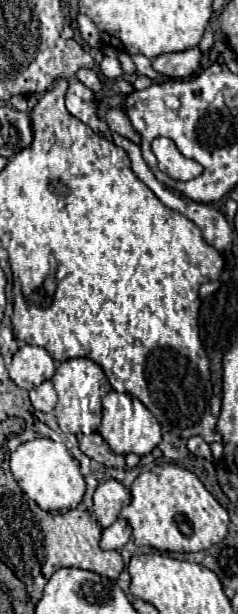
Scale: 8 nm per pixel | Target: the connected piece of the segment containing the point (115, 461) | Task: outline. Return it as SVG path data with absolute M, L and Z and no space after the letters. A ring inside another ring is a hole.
M94 432L90 436L82 436L80 438L80 450L88 458L92 458L92 460L104 464L104 466L116 466L116 468L124 468L126 466L124 456L122 454L114 454L98 432Z

